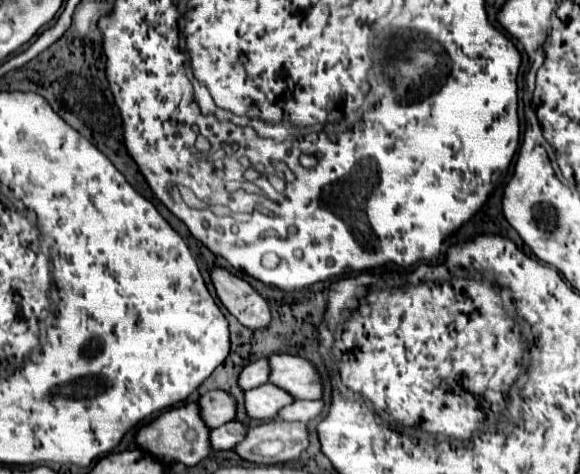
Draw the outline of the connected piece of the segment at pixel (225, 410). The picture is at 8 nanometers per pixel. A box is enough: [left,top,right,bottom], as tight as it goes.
[199,390,235,428]

